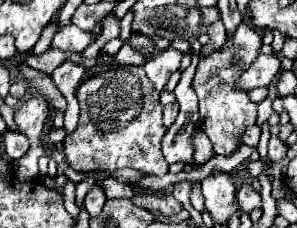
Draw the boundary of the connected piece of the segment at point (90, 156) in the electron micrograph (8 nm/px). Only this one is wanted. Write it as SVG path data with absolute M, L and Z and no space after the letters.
M120 65L112 67L98 77L86 79L78 87L78 103L80 103L80 121L74 133L64 139L64 155L68 165L78 173L98 173L98 171L116 171L120 167L132 167L152 175L166 175L168 163L162 157L162 137L166 135L166 127L162 123L162 105L158 101L158 91L150 83L144 73L144 67L138 65Z

